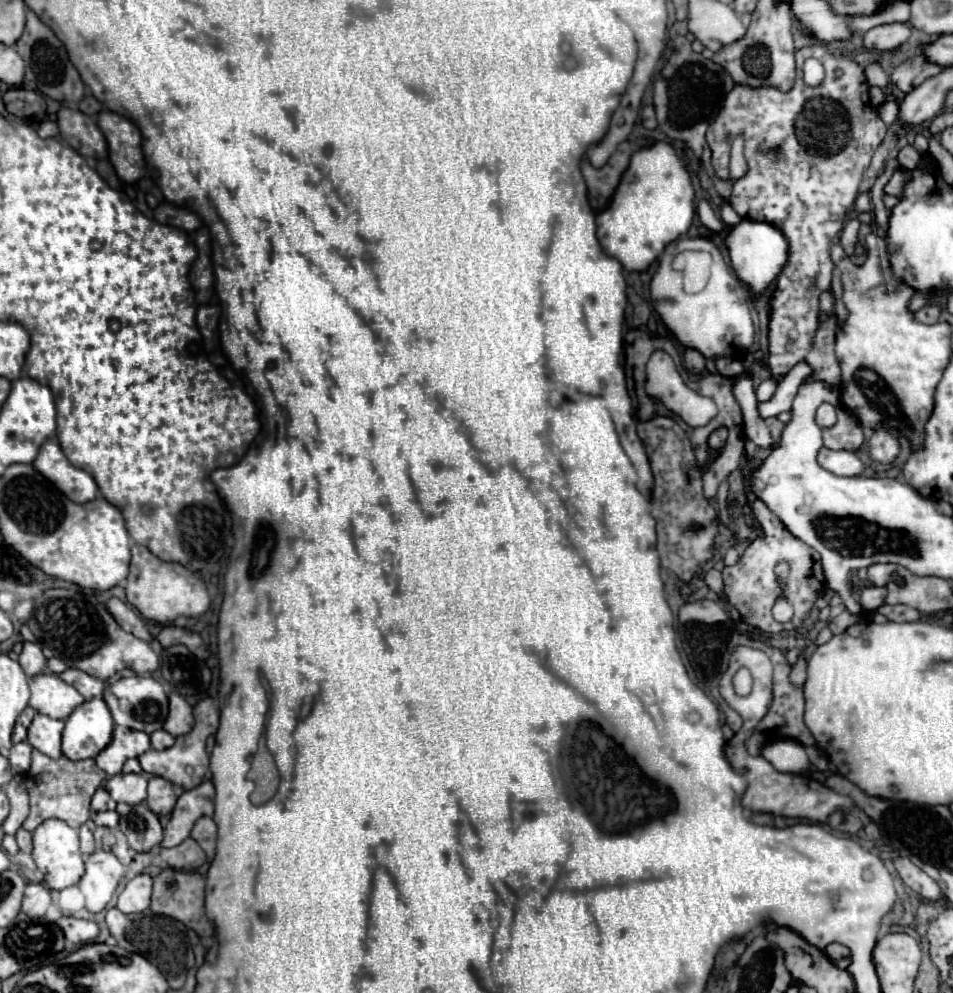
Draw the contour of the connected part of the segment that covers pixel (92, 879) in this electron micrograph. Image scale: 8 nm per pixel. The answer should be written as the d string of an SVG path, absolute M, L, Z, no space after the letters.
M96 850L86 860L86 872L78 882L78 888L86 896L86 908L100 912L112 900L120 878L124 876L124 864L104 850Z

